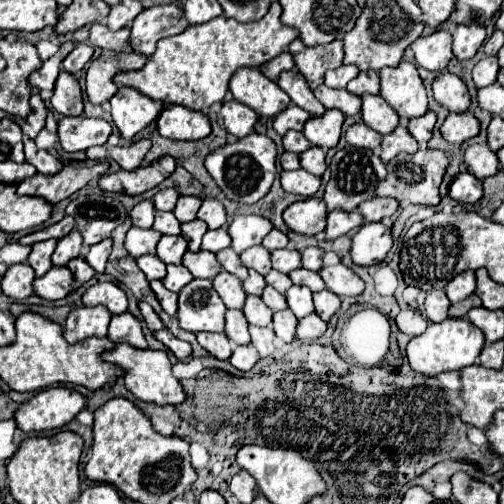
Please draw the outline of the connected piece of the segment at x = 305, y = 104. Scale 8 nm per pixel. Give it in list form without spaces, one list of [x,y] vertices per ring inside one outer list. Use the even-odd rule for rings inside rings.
[[[296,69],[280,73],[280,77],[278,77],[276,83],[278,83],[278,87],[282,91],[286,91],[290,95],[292,103],[296,103],[298,107],[302,107],[310,115],[322,115],[326,111],[324,105],[320,105],[320,101],[316,101],[312,89],[308,87],[308,83],[304,81],[304,77],[300,77],[300,73]]]

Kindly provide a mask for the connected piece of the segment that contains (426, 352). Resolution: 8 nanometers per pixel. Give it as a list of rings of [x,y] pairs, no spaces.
[[[446,319],[440,323],[430,323],[428,329],[414,337],[406,347],[408,365],[422,375],[440,375],[442,371],[460,371],[468,365],[474,365],[484,347],[484,333],[476,329],[466,319]]]

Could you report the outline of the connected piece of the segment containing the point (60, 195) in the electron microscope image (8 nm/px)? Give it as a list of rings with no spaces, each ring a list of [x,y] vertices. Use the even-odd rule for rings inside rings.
[[[102,161],[92,167],[64,167],[56,175],[40,175],[36,173],[30,179],[24,179],[18,185],[18,195],[30,195],[30,197],[42,197],[48,203],[56,205],[62,199],[68,199],[72,193],[80,191],[90,179],[102,177],[108,173],[110,163]]]

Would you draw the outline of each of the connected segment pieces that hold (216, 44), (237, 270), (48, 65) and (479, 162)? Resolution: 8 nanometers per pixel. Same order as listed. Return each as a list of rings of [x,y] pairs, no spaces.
[[[274,3],[260,21],[240,23],[224,15],[202,23],[190,25],[184,33],[158,41],[158,49],[150,55],[148,63],[140,71],[126,71],[114,75],[114,83],[120,87],[134,87],[170,105],[182,105],[194,111],[202,111],[214,103],[220,103],[228,93],[228,81],[240,67],[260,67],[262,63],[280,55],[296,37],[298,31],[280,23],[282,7]]]
[[[230,247],[224,249],[224,251],[220,251],[220,253],[216,253],[216,259],[218,259],[218,263],[222,265],[224,271],[236,275],[240,281],[244,281],[244,279],[248,277],[248,269],[246,269],[244,265],[240,265],[240,257],[238,257],[238,253],[232,251]]]
[[[72,41],[62,43],[62,45],[60,45],[60,51],[58,51],[54,57],[50,57],[48,61],[44,61],[42,67],[30,75],[30,85],[32,85],[32,87],[38,87],[38,89],[48,89],[48,91],[52,91],[52,89],[54,89],[54,81],[56,81],[56,77],[58,77],[58,73],[60,73],[62,61],[64,61],[64,57],[72,51],[72,47],[74,47]]]
[[[470,145],[464,155],[464,163],[468,173],[472,173],[478,179],[492,177],[500,171],[498,157],[494,151],[488,149],[488,145]]]

